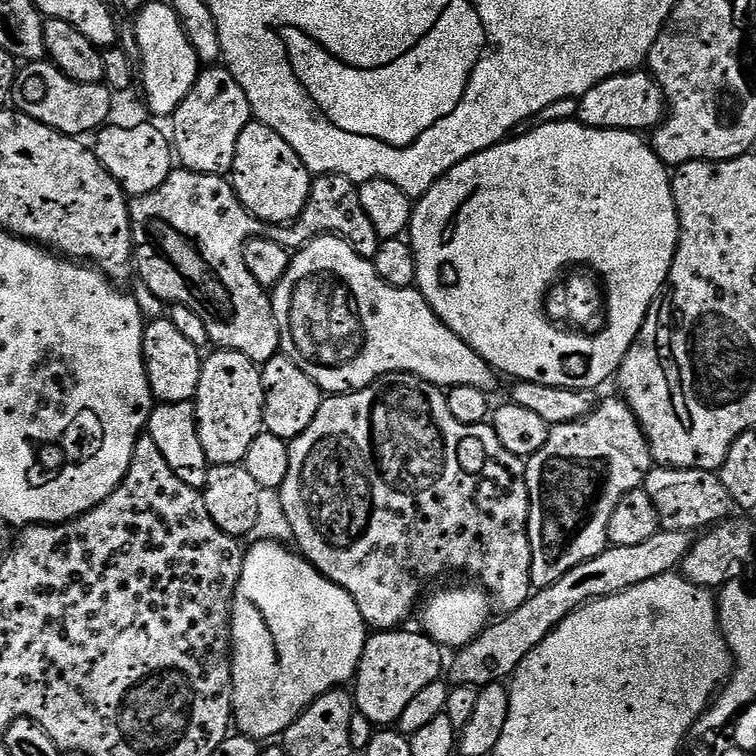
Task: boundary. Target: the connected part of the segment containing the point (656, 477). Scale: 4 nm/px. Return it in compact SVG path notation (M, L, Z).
M653 467L642 485L650 502L660 516L660 526L665 532L682 530L695 533L707 530L731 517L734 505L726 486L722 486L716 472L707 472L701 468L665 468Z

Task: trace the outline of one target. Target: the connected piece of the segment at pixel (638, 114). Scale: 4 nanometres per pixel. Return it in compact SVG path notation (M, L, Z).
M647 71L623 72L617 76L606 78L606 82L598 82L594 90L579 97L580 123L591 128L609 128L610 130L647 130L655 129L666 115L664 91L658 82Z

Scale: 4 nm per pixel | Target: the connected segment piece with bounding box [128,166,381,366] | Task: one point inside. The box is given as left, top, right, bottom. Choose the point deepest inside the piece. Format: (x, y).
(188, 236)

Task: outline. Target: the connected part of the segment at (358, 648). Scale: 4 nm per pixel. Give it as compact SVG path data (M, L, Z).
M273 539L256 540L253 545L254 546L252 549L249 547L244 553L244 565L240 571L240 581L236 587L236 596L232 600L232 711L234 713L235 727L239 729L243 735L251 736L252 739L257 742L268 742L264 740L270 739L271 736L279 737L281 734L283 734L283 732L287 730L296 719L300 717L300 713L303 712L305 708L309 708L309 706L313 704L316 699L319 698L319 696L326 694L327 692L334 692L343 689L345 685L347 685L344 683L346 683L347 680L349 683L349 681L355 677L356 667L360 665L360 659L364 653L364 644L368 640L370 632L364 623L362 614L358 614L358 606L354 606L354 598L350 598L350 594L346 594L346 590L342 590L342 586L338 586L334 582L330 582L326 577L324 577L324 575L322 575L321 572L319 572L319 570L317 570L309 560L304 559L304 557L300 555L299 551L293 550L291 547L288 549L288 546L285 546L283 543L277 542Z

